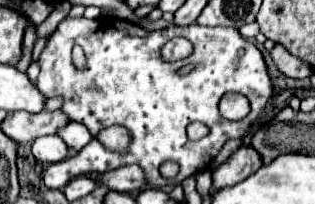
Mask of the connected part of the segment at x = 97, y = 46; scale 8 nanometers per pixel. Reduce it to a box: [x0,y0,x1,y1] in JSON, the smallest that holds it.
[38,16,274,188]

